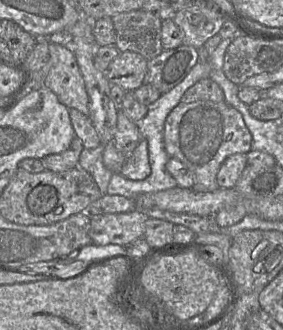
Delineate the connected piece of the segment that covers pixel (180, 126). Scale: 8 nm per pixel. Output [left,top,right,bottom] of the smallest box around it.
[163,102,252,192]

